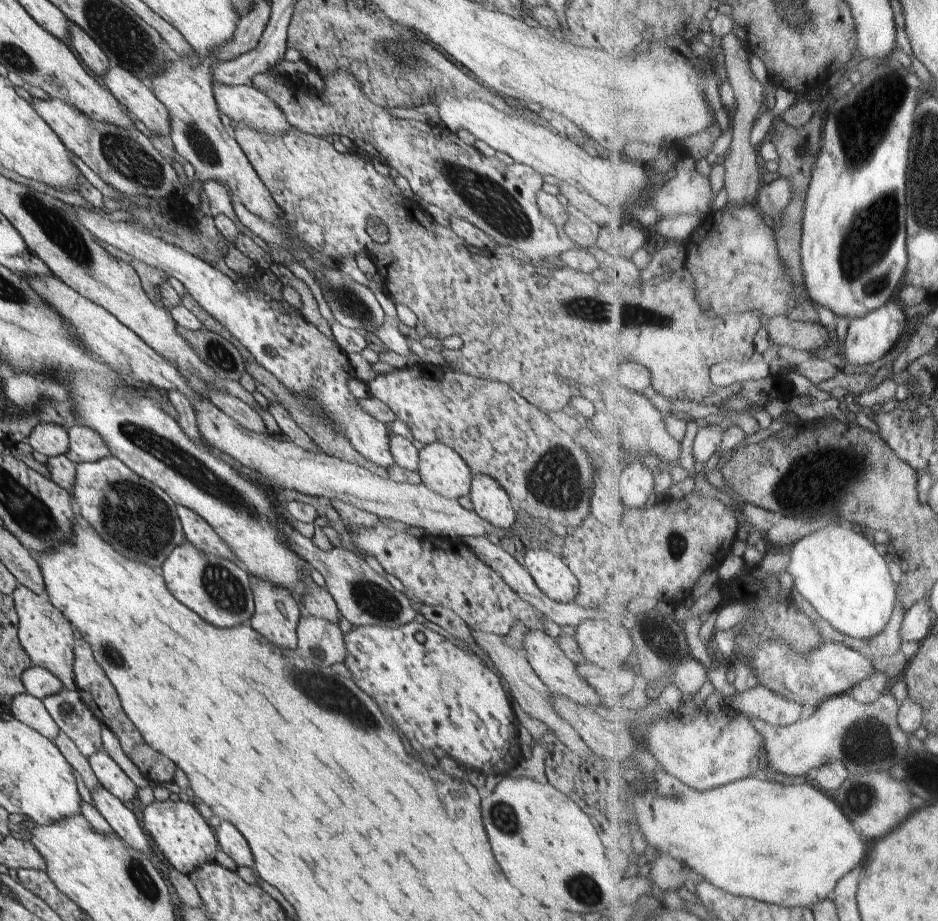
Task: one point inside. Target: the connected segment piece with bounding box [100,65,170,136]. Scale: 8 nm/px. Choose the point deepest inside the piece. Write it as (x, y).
(136, 96)

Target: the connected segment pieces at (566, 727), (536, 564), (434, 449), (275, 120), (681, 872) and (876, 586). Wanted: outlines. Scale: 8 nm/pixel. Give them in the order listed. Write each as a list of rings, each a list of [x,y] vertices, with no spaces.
[[[472,629],[471,635],[474,637],[476,648],[484,650],[496,665],[496,670],[502,673],[512,700],[518,702],[522,710],[526,712],[531,718],[537,718],[540,722],[544,722],[550,731],[554,733],[561,741],[568,752],[576,752],[578,756],[586,760],[590,756],[591,748],[582,740],[582,737],[572,728],[556,711],[551,702],[552,693],[549,688],[540,680],[540,677],[534,672],[530,666],[528,659],[524,653],[514,650],[505,641],[504,637],[495,635],[494,633],[484,632],[480,629]]]
[[[546,549],[529,550],[524,566],[532,575],[536,586],[548,598],[569,603],[579,592],[579,580],[563,559]]]
[[[434,442],[419,451],[421,482],[443,497],[458,500],[468,496],[471,472],[464,459],[449,446]]]
[[[213,82],[212,92],[219,112],[237,126],[250,126],[266,134],[284,134],[290,124],[278,104],[251,86]]]
[[[661,854],[652,864],[652,869],[636,871],[648,871],[652,882],[664,891],[668,889],[677,890],[686,884],[689,878],[698,883],[703,880],[697,871],[694,871],[688,864],[686,865],[684,868],[681,859],[674,858],[672,855]]]
[[[832,523],[804,538],[797,540],[788,551],[788,572],[794,580],[794,586],[830,620],[838,630],[859,639],[874,638],[882,634],[896,612],[900,583],[895,579],[891,563],[878,552],[876,543],[863,534],[863,529],[845,523]]]

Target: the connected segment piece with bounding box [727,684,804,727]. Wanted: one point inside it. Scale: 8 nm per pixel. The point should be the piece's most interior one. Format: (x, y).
(761, 701)

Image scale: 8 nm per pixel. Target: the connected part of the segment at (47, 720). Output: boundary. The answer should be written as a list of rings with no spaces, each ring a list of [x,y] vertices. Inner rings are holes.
[[[28,692],[16,695],[10,706],[10,714],[20,722],[48,738],[56,738],[60,732],[58,725],[44,706],[43,699]]]

